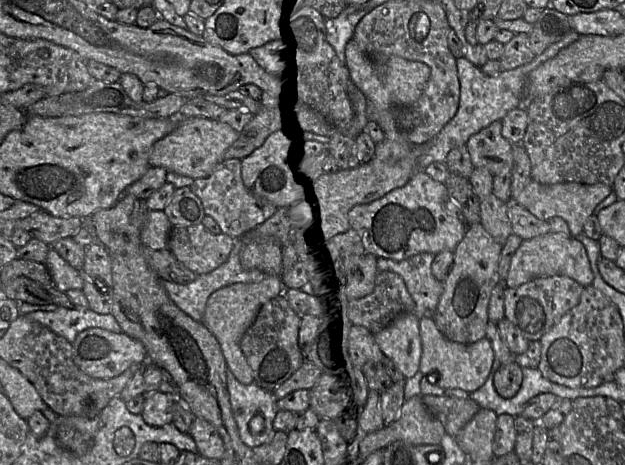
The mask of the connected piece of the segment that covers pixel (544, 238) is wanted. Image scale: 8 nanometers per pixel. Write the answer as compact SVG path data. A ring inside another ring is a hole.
M550 232L529 240L523 240L511 260L505 286L507 288L517 288L534 278L553 275L567 276L583 287L592 285L594 274L586 249L575 237Z

